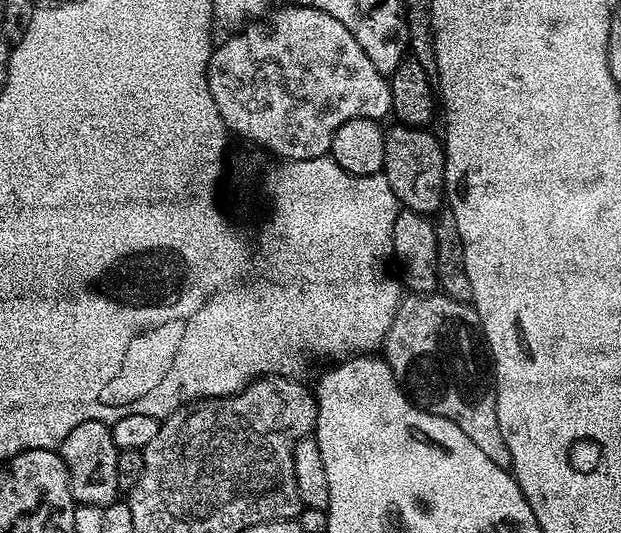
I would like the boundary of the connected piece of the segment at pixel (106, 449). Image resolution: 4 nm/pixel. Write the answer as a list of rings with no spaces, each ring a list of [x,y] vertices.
[[[97,419],[82,421],[82,425],[66,433],[66,441],[60,443],[58,450],[70,477],[72,498],[77,504],[105,508],[117,502],[121,494],[118,489],[118,450],[109,424]]]

